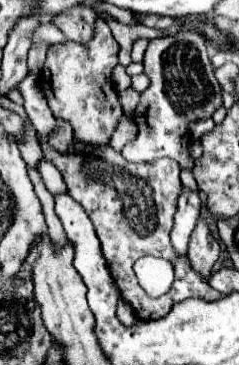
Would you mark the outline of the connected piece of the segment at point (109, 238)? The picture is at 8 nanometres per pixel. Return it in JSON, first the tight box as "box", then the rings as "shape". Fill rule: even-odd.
{"box":[18,73,220,321],"shape":[[[28,73],[28,77],[20,81],[18,91],[22,93],[24,109],[38,133],[44,155],[54,157],[50,159],[50,163],[62,173],[68,185],[68,195],[84,207],[90,221],[94,223],[110,275],[114,277],[122,299],[134,309],[134,313],[140,319],[148,321],[148,319],[164,317],[174,303],[180,303],[190,297],[200,297],[206,301],[220,299],[220,293],[214,291],[198,273],[192,271],[188,259],[176,259],[176,253],[170,243],[172,217],[176,213],[176,197],[180,195],[182,189],[180,167],[176,165],[176,161],[158,159],[152,163],[128,163],[112,147],[90,147],[90,145],[78,145],[68,153],[58,153],[46,145],[46,137],[54,129],[56,119],[48,109],[48,103],[44,101],[44,93],[40,93],[36,75]],[[142,255],[154,255],[174,261],[173,285],[166,295],[158,299],[148,297],[136,281],[132,265]]]}

